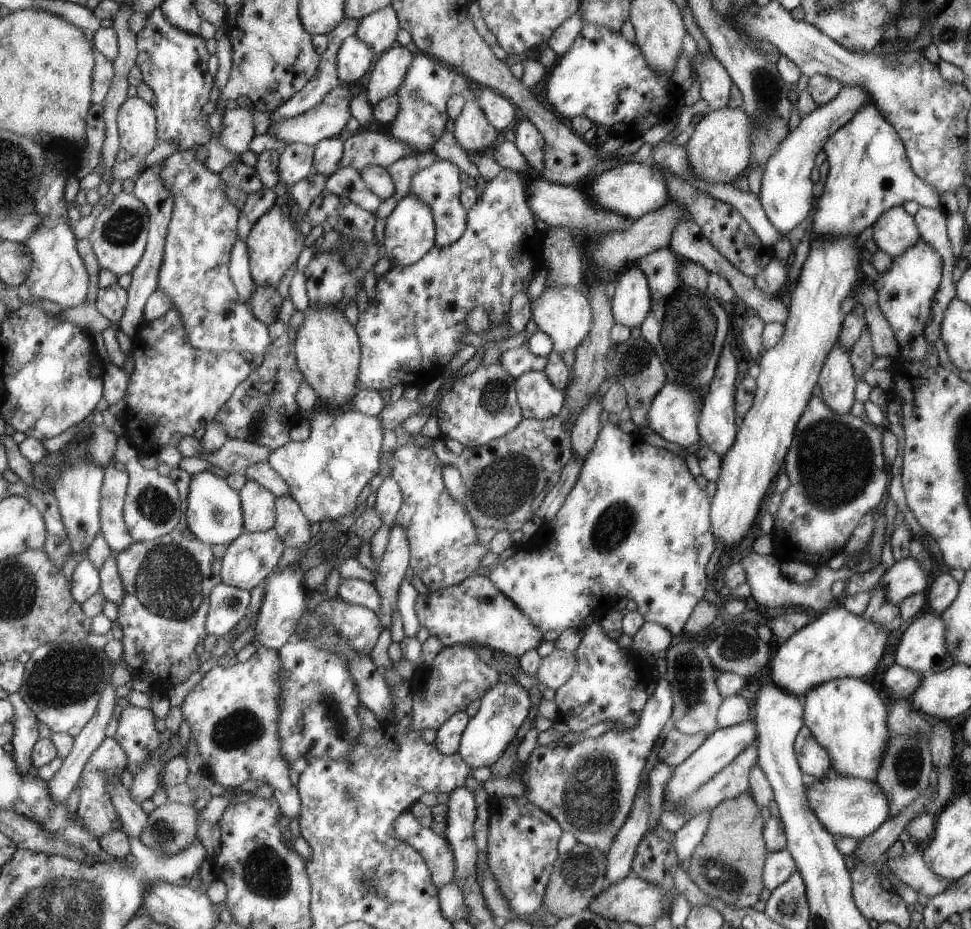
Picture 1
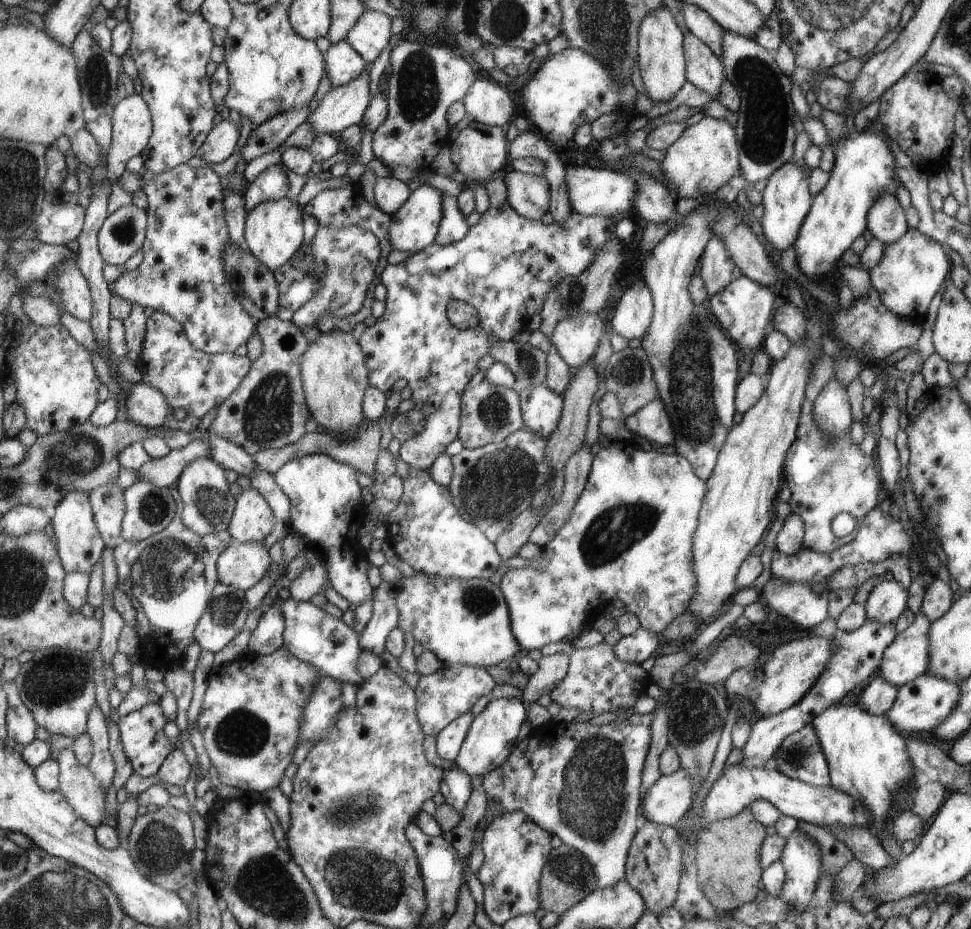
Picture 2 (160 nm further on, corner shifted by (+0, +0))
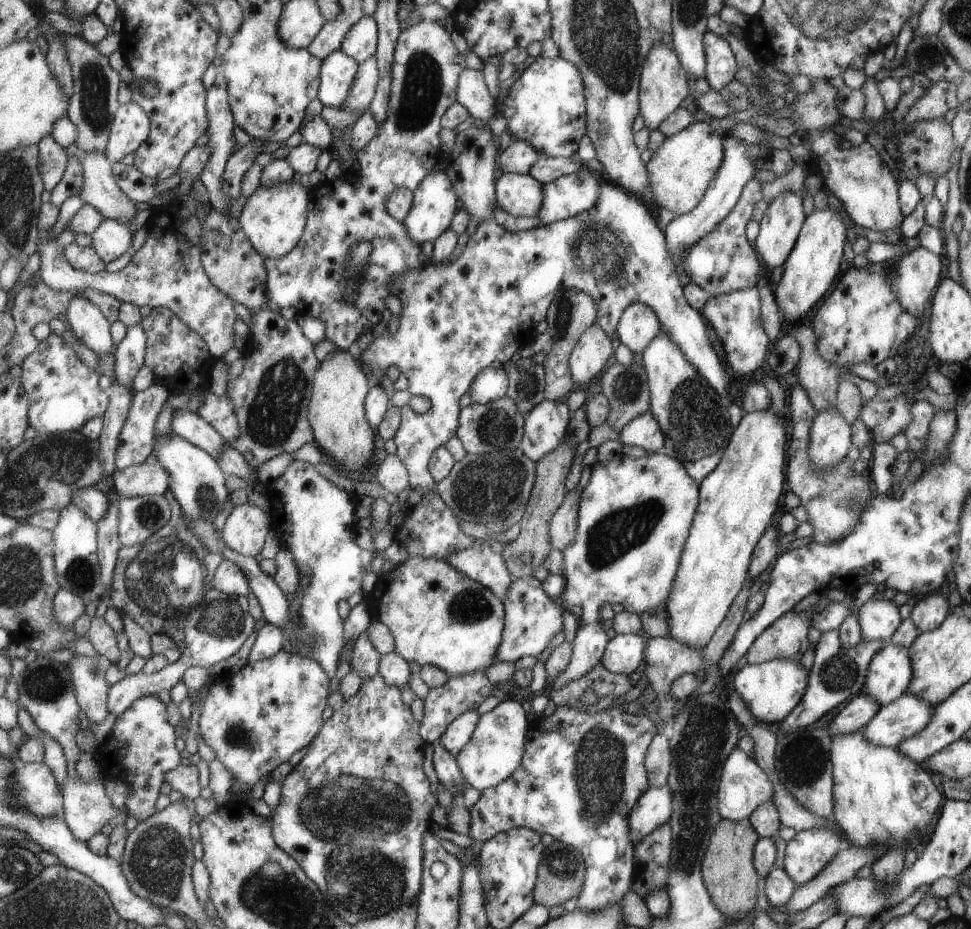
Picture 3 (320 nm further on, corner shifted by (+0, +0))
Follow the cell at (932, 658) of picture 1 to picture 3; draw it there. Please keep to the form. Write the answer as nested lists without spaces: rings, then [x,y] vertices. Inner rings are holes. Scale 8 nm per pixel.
[[[889,642],[870,660],[860,694],[869,696],[879,707],[889,704],[906,690],[913,676],[909,646]]]

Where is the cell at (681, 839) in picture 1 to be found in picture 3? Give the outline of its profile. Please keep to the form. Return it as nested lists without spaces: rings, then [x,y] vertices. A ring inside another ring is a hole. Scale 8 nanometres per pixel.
[[[735,748],[725,760],[722,782],[718,790],[717,798],[721,819],[730,821],[747,819],[762,802],[769,801],[771,795],[773,795],[773,785],[769,777],[747,753]]]

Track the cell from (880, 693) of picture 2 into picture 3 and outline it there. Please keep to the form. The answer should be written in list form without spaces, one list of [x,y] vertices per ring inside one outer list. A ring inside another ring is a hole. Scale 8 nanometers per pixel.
[[[857,694],[847,702],[847,705],[837,712],[837,715],[830,721],[828,725],[828,735],[851,734],[865,727],[874,714],[878,711],[878,704],[869,699],[865,694]]]

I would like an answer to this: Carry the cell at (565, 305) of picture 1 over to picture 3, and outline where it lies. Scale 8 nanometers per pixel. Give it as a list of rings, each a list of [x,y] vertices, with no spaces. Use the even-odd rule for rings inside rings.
[[[588,325],[579,340],[575,342],[569,365],[575,384],[589,384],[609,362],[613,354],[611,340],[599,326]]]

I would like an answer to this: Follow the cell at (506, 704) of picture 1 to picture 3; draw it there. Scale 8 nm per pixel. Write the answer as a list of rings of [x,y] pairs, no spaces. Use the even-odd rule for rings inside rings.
[[[506,696],[489,712],[479,716],[478,724],[466,746],[457,753],[455,760],[465,783],[475,790],[485,790],[511,776],[519,768],[523,755],[523,740],[526,739],[527,718],[515,698]]]

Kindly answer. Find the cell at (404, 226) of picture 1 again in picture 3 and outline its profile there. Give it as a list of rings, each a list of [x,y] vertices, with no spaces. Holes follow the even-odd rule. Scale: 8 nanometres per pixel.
[[[443,171],[430,172],[414,191],[414,207],[404,220],[409,236],[418,244],[433,242],[445,232],[457,208],[456,192]]]

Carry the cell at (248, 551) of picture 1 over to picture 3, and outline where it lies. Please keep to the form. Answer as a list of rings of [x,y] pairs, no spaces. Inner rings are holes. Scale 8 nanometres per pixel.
[[[229,558],[223,559],[217,567],[212,586],[233,596],[248,596],[252,593],[245,570]]]

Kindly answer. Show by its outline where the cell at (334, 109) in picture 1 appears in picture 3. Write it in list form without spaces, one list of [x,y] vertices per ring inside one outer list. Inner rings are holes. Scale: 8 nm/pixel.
[[[375,55],[373,58],[368,58],[365,62],[360,63],[355,84],[353,84],[345,104],[341,106],[341,110],[355,110],[358,112],[358,116],[369,111],[378,84],[379,65],[377,55]]]

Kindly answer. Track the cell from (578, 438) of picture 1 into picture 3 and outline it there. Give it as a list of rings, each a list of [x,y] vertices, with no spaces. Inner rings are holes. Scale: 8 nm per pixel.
[[[575,488],[567,491],[563,496],[562,504],[559,504],[558,510],[551,516],[547,536],[552,548],[559,552],[573,540],[581,493]]]

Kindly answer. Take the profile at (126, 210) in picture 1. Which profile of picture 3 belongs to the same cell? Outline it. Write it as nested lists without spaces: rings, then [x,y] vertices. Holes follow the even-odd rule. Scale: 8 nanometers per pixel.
[[[139,211],[134,220],[125,224],[115,219],[105,219],[91,235],[91,246],[97,249],[99,256],[109,264],[130,250],[136,232],[145,227],[152,211]]]

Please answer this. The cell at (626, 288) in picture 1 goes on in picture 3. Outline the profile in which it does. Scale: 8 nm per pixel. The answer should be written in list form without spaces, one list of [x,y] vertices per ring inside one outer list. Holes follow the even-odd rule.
[[[635,302],[623,310],[615,336],[617,342],[627,346],[632,353],[642,353],[651,339],[659,334],[660,326],[653,308]]]

